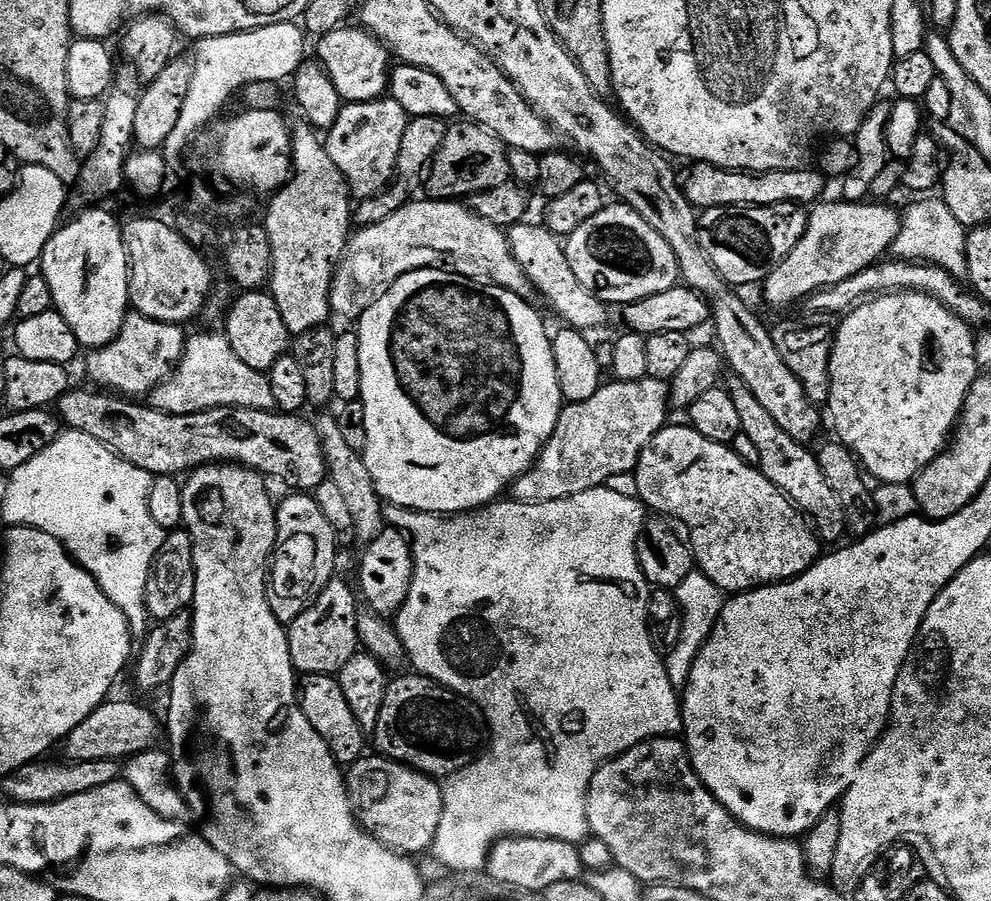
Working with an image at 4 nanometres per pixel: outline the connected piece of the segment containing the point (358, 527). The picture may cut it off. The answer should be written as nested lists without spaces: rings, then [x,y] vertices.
[[[320,414],[315,417],[314,423],[316,426],[316,433],[318,438],[322,442],[322,450],[324,451],[324,461],[328,467],[327,479],[332,483],[335,488],[342,490],[342,494],[345,495],[347,505],[350,506],[350,518],[354,518],[354,530],[352,535],[355,543],[360,546],[367,546],[376,541],[379,536],[384,532],[386,527],[386,504],[381,500],[380,492],[374,486],[374,478],[370,478],[370,470],[366,470],[366,462],[363,455],[356,452],[346,443],[342,435],[342,429],[339,428],[336,416],[330,414],[330,416],[324,416],[328,414]]]

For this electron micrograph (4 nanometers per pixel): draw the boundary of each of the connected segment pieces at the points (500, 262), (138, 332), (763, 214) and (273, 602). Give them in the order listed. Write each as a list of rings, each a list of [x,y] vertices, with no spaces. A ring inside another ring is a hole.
[[[419,199],[403,204],[397,212],[390,214],[390,218],[377,224],[363,225],[359,230],[351,233],[344,259],[335,265],[332,274],[330,302],[332,311],[337,317],[340,315],[352,322],[359,321],[360,316],[366,314],[366,310],[370,310],[374,302],[382,298],[382,294],[386,294],[388,287],[398,278],[402,278],[402,274],[410,274],[419,268],[444,268],[445,265],[459,276],[467,276],[473,282],[487,282],[489,285],[505,288],[507,292],[525,298],[533,295],[532,283],[526,278],[522,266],[518,266],[508,245],[505,229],[495,228],[490,222],[478,218],[478,214],[463,203]]]
[[[129,311],[118,335],[106,346],[87,353],[88,376],[96,383],[93,385],[121,398],[148,398],[179,366],[185,348],[184,331],[179,324],[167,324],[146,318],[141,312]]]
[[[799,204],[709,208],[700,216],[702,250],[728,284],[759,285],[798,246],[807,225],[808,212]]]
[[[288,494],[283,501],[279,501],[276,509],[276,549],[272,552],[272,558],[270,561],[270,591],[268,594],[268,601],[270,602],[270,610],[274,610],[274,618],[278,618],[278,622],[282,625],[293,624],[294,621],[303,612],[309,608],[309,606],[315,602],[318,598],[318,594],[322,594],[322,590],[326,590],[326,586],[337,575],[336,572],[336,548],[338,549],[338,541],[334,534],[330,522],[326,522],[326,514],[322,514],[322,506],[317,502],[315,495],[312,494]]]

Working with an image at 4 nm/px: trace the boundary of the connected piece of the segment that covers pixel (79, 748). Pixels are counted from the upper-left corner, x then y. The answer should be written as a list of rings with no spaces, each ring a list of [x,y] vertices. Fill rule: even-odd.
[[[116,700],[101,703],[85,715],[77,728],[67,733],[62,740],[64,752],[72,762],[94,762],[95,760],[127,761],[151,753],[159,740],[162,740],[162,720],[148,708],[135,704],[132,700]]]

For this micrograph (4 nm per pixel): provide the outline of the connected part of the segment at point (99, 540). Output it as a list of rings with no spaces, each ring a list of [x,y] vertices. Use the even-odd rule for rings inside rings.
[[[71,430],[8,476],[6,507],[11,523],[37,528],[58,541],[94,577],[106,598],[122,610],[123,623],[129,624],[138,638],[150,631],[144,595],[150,591],[152,563],[166,535],[150,514],[153,479],[146,470],[138,470],[102,446],[98,438]]]

